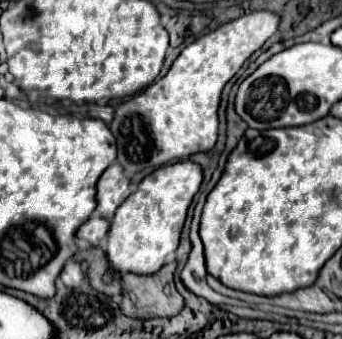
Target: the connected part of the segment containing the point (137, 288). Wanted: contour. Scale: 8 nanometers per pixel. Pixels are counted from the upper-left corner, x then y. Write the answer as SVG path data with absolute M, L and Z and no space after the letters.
M171 261L161 267L155 275L123 275L123 301L121 311L123 315L131 315L131 319L153 319L153 317L173 317L183 309L183 297L177 293L173 283L177 263Z

